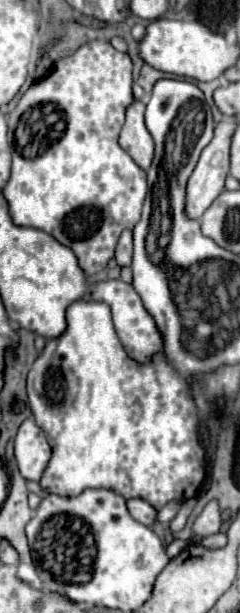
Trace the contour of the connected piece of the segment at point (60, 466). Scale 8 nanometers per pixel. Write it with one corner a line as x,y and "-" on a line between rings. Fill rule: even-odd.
74,302
66,310
66,320
68,320
66,332
60,338
46,342
44,352
38,356
38,360
34,362
30,376
28,376
28,402
30,402
32,414
36,418
36,424
46,432
50,446
52,446
52,460
40,480
40,486
46,492
52,492
58,496
78,496
86,488
110,488
110,490
122,494
126,500
142,498
148,504
152,504
156,510
160,510
170,500
184,502
184,500
194,498
202,480
204,480
206,470
204,470
204,448
198,442
196,404
194,404
192,396
188,396
186,380
168,364
168,360
162,354
156,356
154,362
150,362
150,364
136,364
132,358
128,358
128,354
124,352
124,348
114,332
108,304
104,304
104,302

